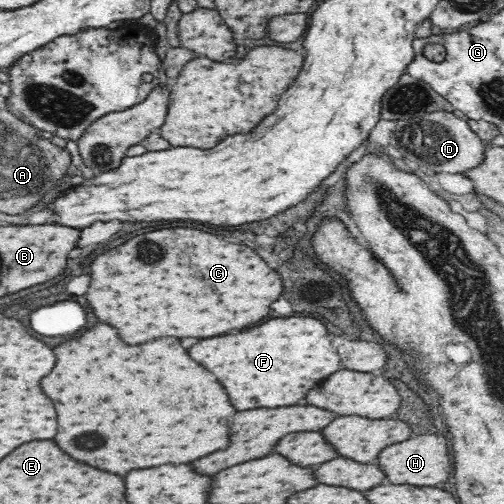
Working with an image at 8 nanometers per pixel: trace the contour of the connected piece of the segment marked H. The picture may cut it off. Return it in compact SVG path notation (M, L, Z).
M424 434L424 436L410 438L406 442L384 448L384 452L378 456L378 464L386 472L386 478L390 484L436 486L440 482L446 482L452 474L452 458L448 452L450 450L448 450L448 442L444 436Z

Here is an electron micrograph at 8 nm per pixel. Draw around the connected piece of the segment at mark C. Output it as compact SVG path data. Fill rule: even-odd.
M164 228L134 236L118 248L98 256L92 262L92 280L86 294L100 322L114 324L122 340L130 346L154 338L210 338L228 330L246 328L268 316L270 304L282 294L282 280L266 262L248 246L224 242L214 234L194 228Z

